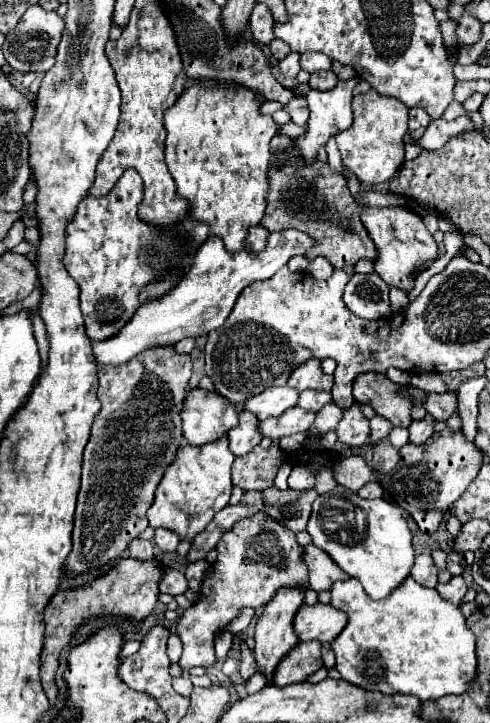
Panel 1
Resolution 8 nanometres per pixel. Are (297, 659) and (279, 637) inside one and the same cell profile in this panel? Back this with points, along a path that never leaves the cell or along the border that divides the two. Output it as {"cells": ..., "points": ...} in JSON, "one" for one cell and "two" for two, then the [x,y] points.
{"cells":"two","points":[[273,685],[274,674],[277,670],[277,667],[279,667],[279,663],[298,645],[299,641]]}

